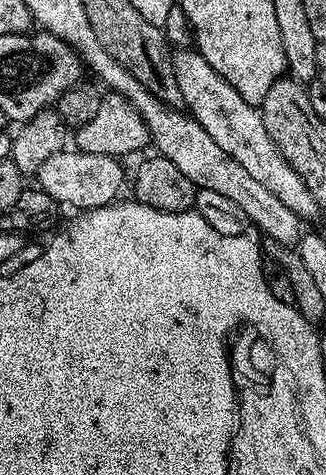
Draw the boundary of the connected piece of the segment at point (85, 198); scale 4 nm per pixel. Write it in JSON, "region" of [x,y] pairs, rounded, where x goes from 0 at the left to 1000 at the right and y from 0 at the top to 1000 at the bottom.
{"region":[[[202,312],[169,320],[169,328],[156,328],[135,339],[132,347],[113,356],[107,368],[110,389],[132,404],[144,404],[144,413],[163,417],[166,427],[199,434],[227,434],[227,444],[258,446],[267,442],[288,442],[307,434],[331,434],[337,425],[362,423],[371,400],[371,389],[387,389],[390,358],[368,349],[362,335],[340,324],[270,324],[233,312]]]}

